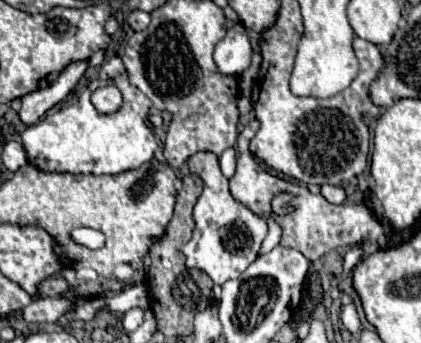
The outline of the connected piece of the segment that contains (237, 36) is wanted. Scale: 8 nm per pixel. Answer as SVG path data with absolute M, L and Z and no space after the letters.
M235 23L227 29L227 35L223 41L215 47L215 63L221 73L225 75L241 75L249 63L251 63L251 43L245 27L241 23Z

